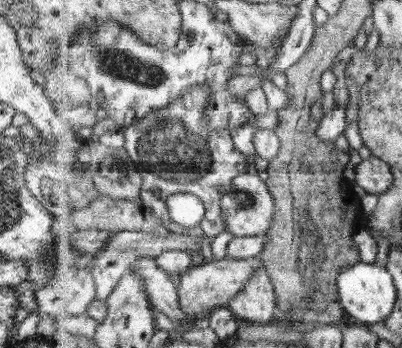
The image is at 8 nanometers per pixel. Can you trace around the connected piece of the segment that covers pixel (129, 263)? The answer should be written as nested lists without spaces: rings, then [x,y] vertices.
[[[123,231],[113,234],[113,238],[109,238],[109,244],[107,248],[103,248],[101,252],[97,252],[97,258],[95,258],[92,264],[93,270],[90,271],[90,277],[96,284],[96,290],[98,300],[107,300],[114,291],[116,286],[120,284],[122,278],[131,271],[135,262],[148,258],[157,258],[165,252],[183,251],[189,255],[202,254],[201,246],[199,246],[199,240],[207,238],[201,233],[190,236],[180,236],[171,234],[167,236],[157,235],[155,233],[147,233],[144,231]]]

